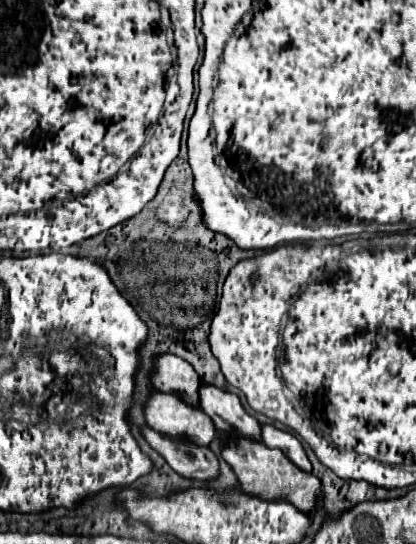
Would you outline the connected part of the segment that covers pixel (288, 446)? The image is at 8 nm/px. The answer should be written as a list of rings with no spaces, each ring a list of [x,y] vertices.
[[[263,424],[261,426],[261,440],[265,446],[269,448],[279,448],[289,460],[295,462],[295,466],[299,466],[301,470],[305,472],[311,472],[311,464],[307,460],[307,454],[301,446],[301,442],[291,434],[291,432],[285,432],[285,430],[279,430],[275,428],[273,424]]]

